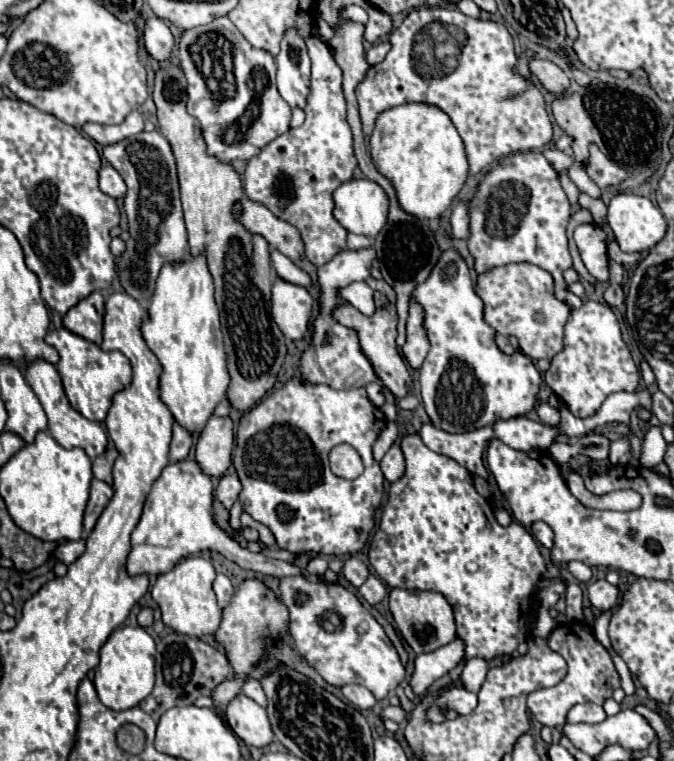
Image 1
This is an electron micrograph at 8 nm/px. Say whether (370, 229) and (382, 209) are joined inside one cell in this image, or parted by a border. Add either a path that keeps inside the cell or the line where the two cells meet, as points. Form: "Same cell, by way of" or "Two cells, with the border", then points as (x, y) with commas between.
Same cell, by way of (370, 217)

